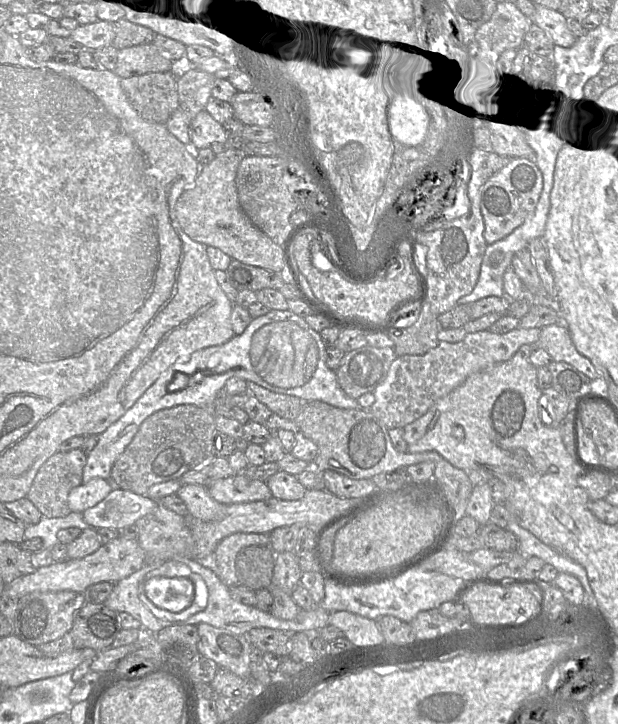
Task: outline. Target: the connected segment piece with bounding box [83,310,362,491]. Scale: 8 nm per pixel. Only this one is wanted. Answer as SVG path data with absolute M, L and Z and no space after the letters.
M270 310L263 316L252 318L242 334L234 335L222 345L204 348L194 352L190 357L178 359L174 365L164 371L120 419L99 435L97 445L88 454L83 471L83 483L94 478L102 478L109 483L112 491L121 489L111 476L112 467L131 443L144 420L158 411L178 405L207 408L215 401L217 394L230 378L254 382L274 393L296 396L303 401L320 400L338 408L361 409L357 399L351 398L343 391L338 383L335 370L327 366L326 358L327 347L320 333L311 328L303 317L290 310Z

